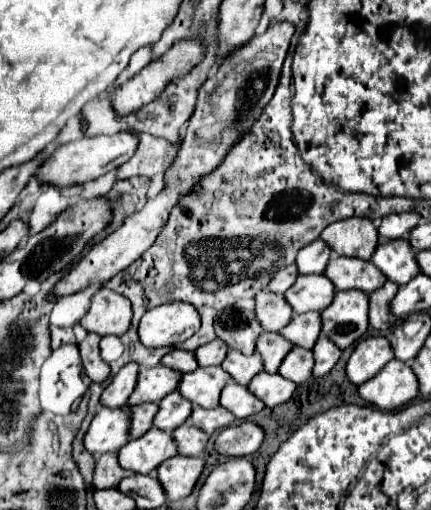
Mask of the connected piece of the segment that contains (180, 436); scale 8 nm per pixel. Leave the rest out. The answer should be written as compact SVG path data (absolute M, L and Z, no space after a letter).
M185 422L181 428L177 428L173 432L173 438L179 446L179 452L185 456L203 456L209 442L209 436L191 422Z

